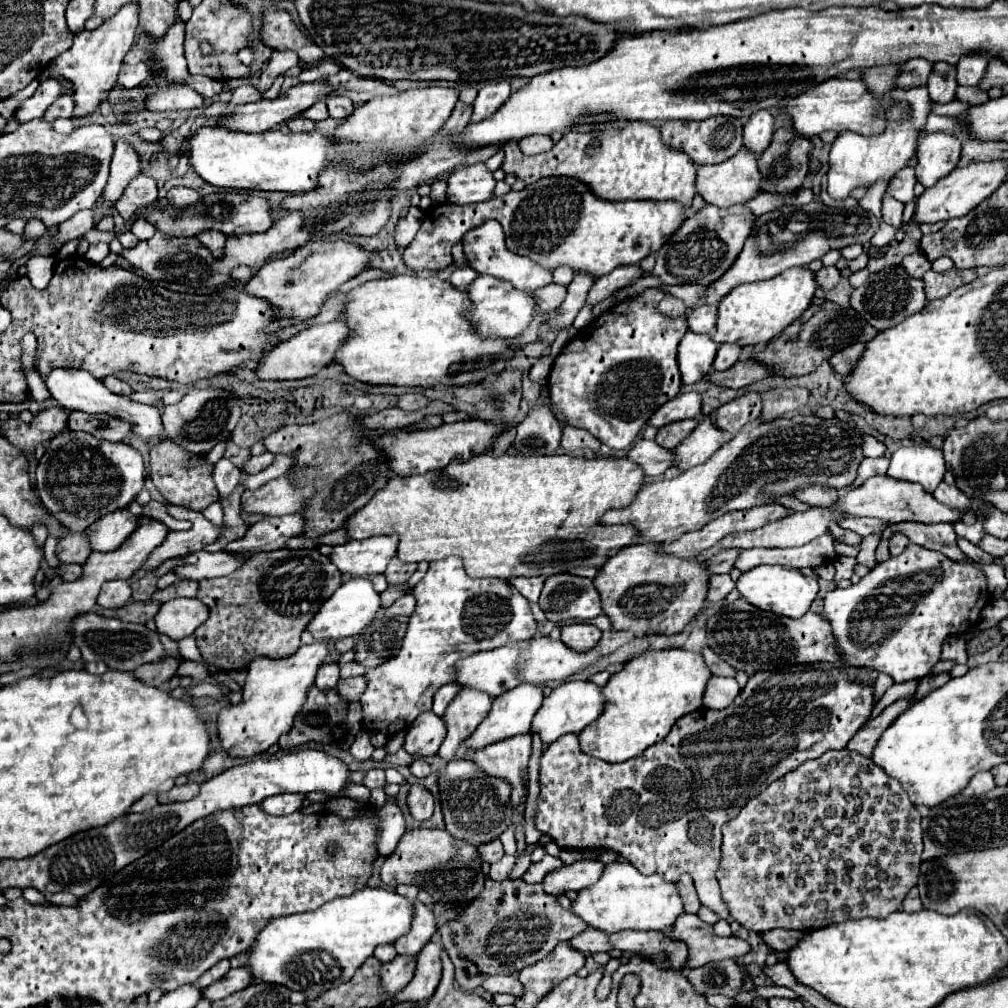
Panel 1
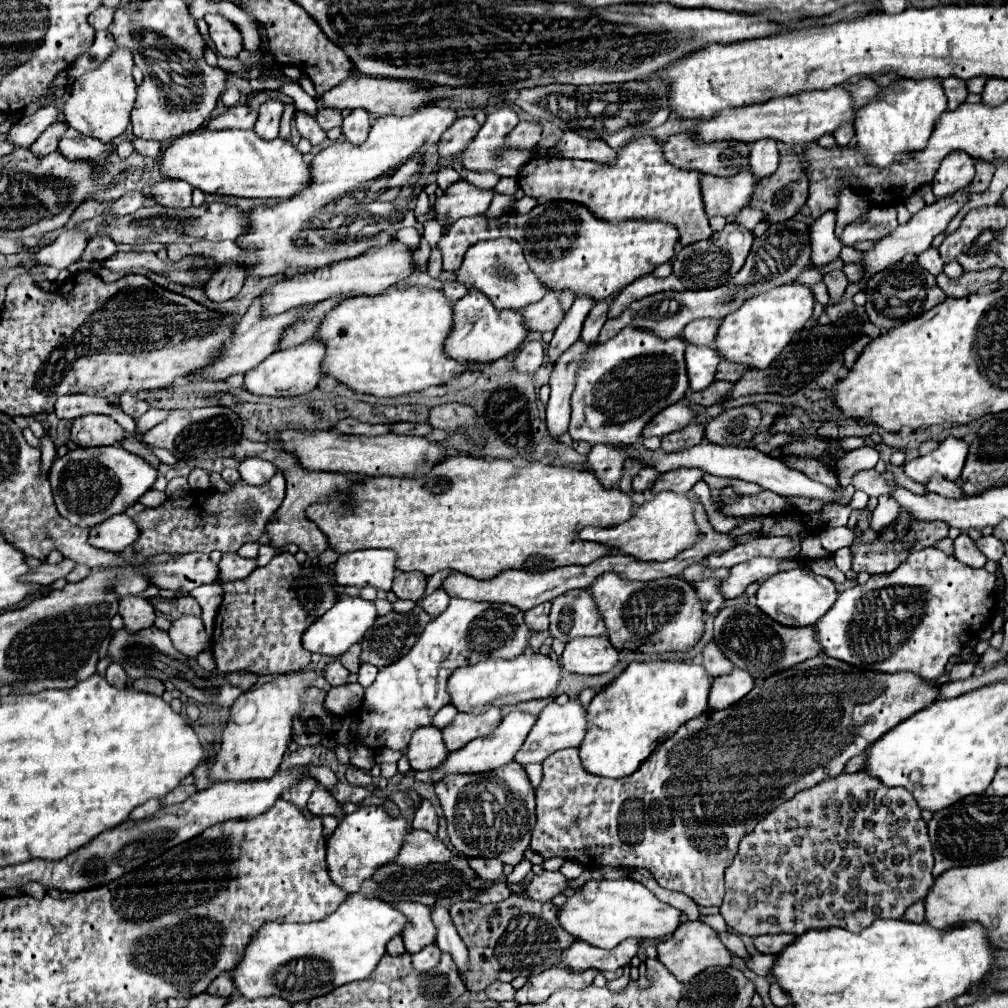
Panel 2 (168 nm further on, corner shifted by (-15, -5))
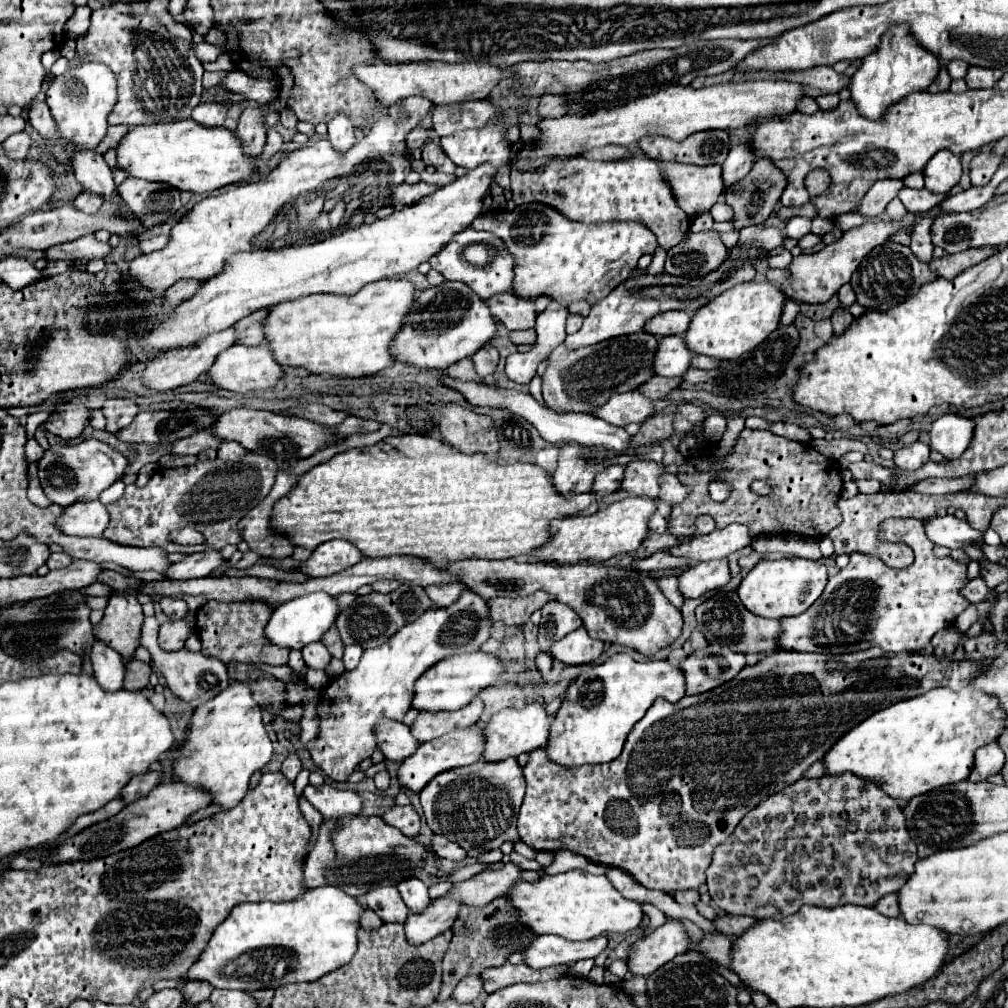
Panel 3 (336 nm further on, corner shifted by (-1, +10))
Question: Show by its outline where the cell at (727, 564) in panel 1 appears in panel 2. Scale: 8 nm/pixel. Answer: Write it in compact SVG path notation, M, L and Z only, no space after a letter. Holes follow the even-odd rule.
M692 564L692 566L688 566L682 574L680 574L680 578L684 578L684 580L688 580L688 582L696 582L696 580L704 580L704 578L718 578L718 580L724 580L724 576L728 576L728 572L730 570L722 570L722 568L718 568L718 570L710 570L710 568L704 568L704 564Z

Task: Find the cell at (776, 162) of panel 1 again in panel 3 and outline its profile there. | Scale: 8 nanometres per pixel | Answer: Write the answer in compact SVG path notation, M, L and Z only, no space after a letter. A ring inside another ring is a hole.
M768 157L756 159L752 171L742 181L738 181L736 185L726 189L726 203L730 203L730 207L734 209L734 227L742 229L746 225L764 223L768 219L768 215L776 209L786 185L788 185L788 179L784 175L784 171L774 165L774 161L770 161Z

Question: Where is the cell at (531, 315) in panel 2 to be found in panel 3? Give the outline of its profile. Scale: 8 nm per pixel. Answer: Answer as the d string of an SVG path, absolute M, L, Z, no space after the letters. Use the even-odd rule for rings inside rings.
M498 293L486 301L494 317L510 331L530 329L536 321L536 305L532 297L518 297L516 293Z

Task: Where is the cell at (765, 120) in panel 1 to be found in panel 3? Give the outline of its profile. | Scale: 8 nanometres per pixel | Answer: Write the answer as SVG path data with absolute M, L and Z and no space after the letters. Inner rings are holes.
M736 143L726 161L722 163L722 175L724 175L724 185L730 187L736 181L740 181L742 177L748 175L748 171L752 169L754 163L754 153L750 149L750 143Z

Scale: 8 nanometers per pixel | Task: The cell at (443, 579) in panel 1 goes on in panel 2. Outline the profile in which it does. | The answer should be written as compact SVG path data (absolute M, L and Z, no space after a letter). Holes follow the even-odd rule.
M452 598L448 610L428 622L414 648L390 666L384 666L364 690L356 740L370 750L406 750L412 732L430 726L434 714L450 704L446 682L456 668L484 658L516 658L528 646L530 634L524 624L524 612L510 604Z

